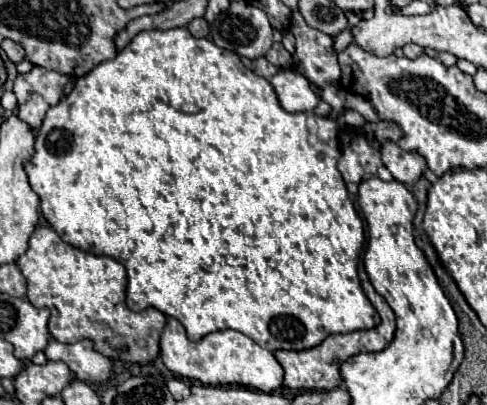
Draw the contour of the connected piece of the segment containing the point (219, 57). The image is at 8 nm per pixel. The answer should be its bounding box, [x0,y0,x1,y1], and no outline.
[25,28,381,350]

